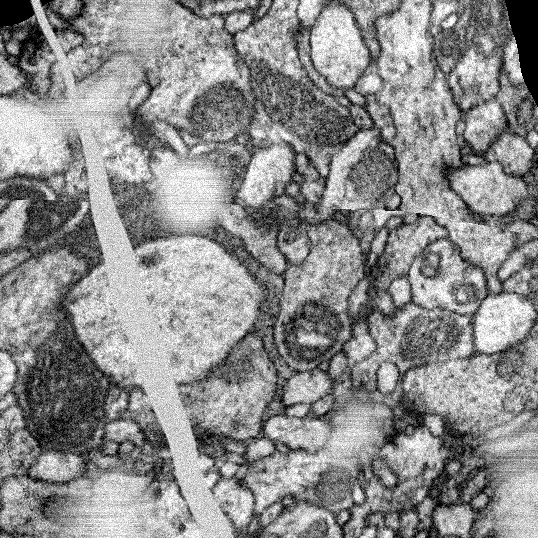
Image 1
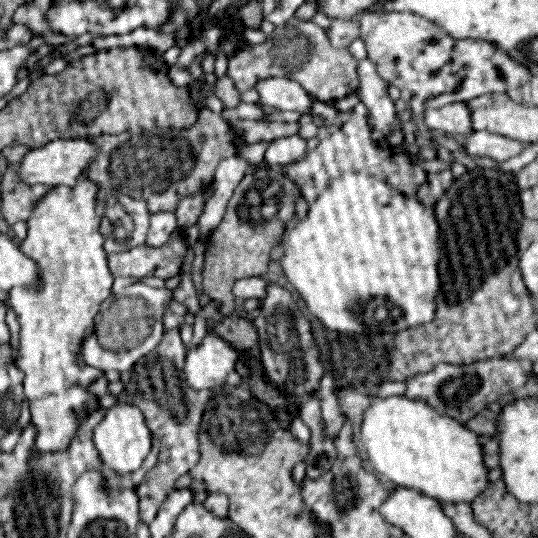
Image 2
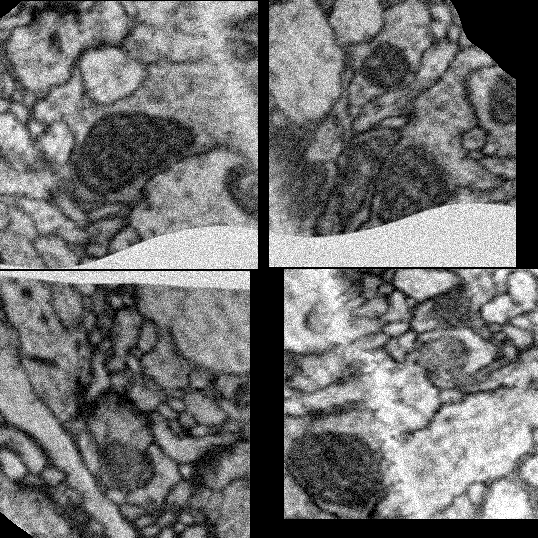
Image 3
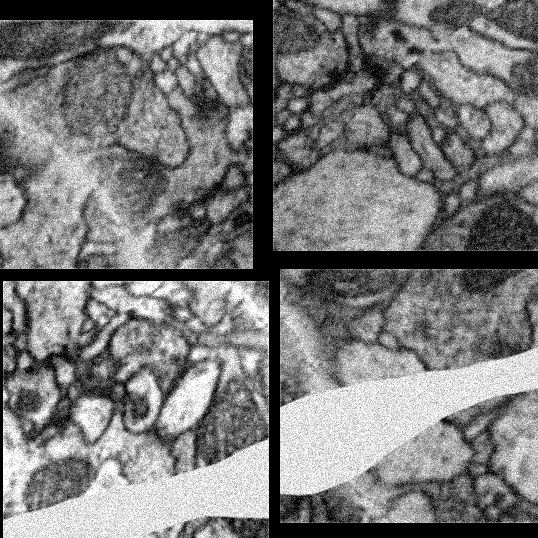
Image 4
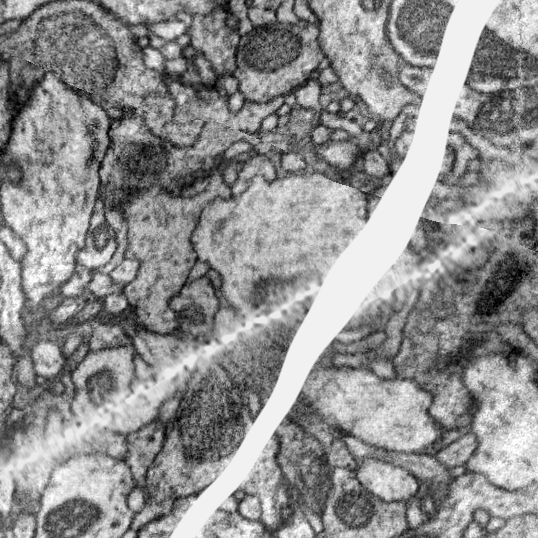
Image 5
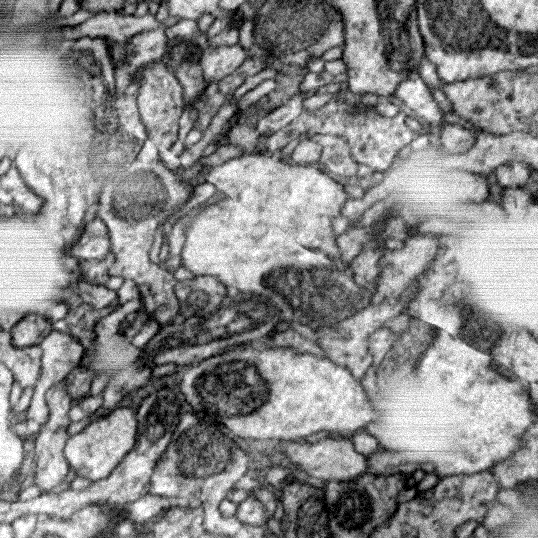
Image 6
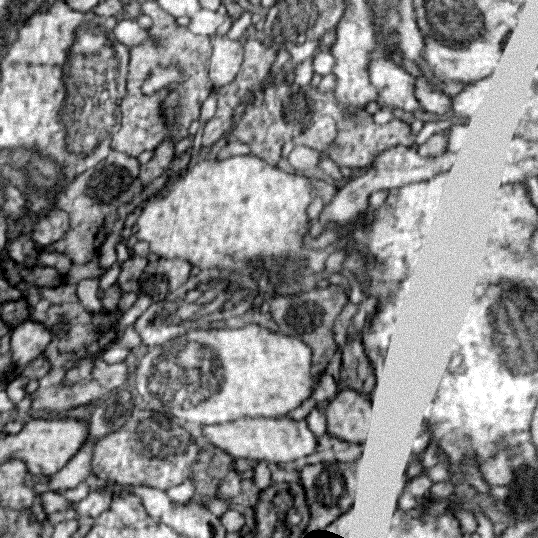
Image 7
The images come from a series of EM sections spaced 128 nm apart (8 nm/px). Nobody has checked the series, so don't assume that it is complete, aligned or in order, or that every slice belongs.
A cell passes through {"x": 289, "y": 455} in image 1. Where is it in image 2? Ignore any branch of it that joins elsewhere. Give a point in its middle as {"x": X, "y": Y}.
{"x": 298, "y": 50}

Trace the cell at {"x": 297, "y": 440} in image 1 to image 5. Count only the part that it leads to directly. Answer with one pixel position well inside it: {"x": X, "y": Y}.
{"x": 210, "y": 34}

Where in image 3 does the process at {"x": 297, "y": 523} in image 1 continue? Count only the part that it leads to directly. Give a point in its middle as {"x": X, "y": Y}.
{"x": 35, "y": 459}

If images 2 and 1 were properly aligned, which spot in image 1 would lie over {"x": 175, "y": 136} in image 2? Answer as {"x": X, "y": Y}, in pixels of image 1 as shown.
{"x": 412, "y": 371}

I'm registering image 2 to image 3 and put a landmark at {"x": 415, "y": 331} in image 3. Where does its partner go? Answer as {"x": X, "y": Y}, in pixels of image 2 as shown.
{"x": 161, "y": 325}

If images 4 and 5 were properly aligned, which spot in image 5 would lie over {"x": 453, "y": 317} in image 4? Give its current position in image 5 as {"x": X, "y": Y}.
{"x": 460, "y": 349}

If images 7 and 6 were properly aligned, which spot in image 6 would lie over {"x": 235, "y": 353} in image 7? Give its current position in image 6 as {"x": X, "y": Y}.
{"x": 272, "y": 367}

